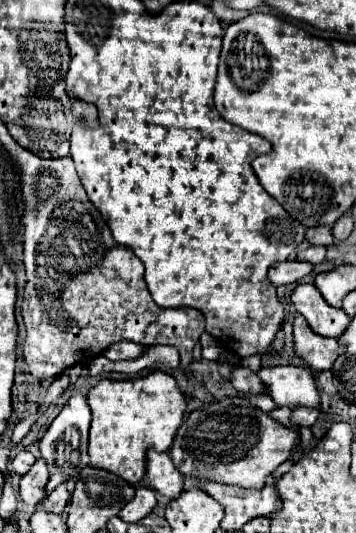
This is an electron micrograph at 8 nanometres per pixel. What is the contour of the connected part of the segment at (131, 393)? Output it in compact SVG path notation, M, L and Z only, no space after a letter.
M154 371L132 381L102 379L88 391L86 397L92 411L88 445L90 465L116 473L130 485L140 483L146 473L148 449L164 453L172 447L176 431L184 421L184 393L170 375Z

